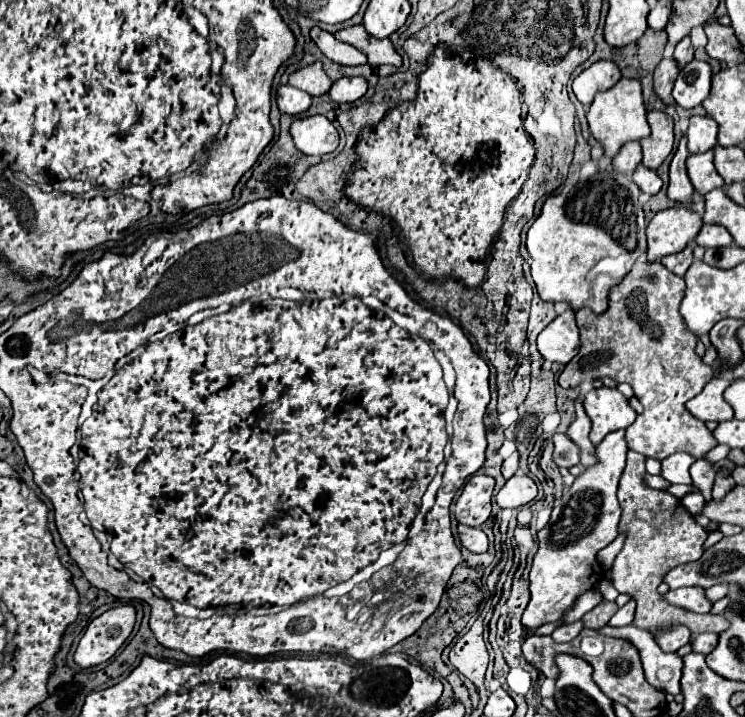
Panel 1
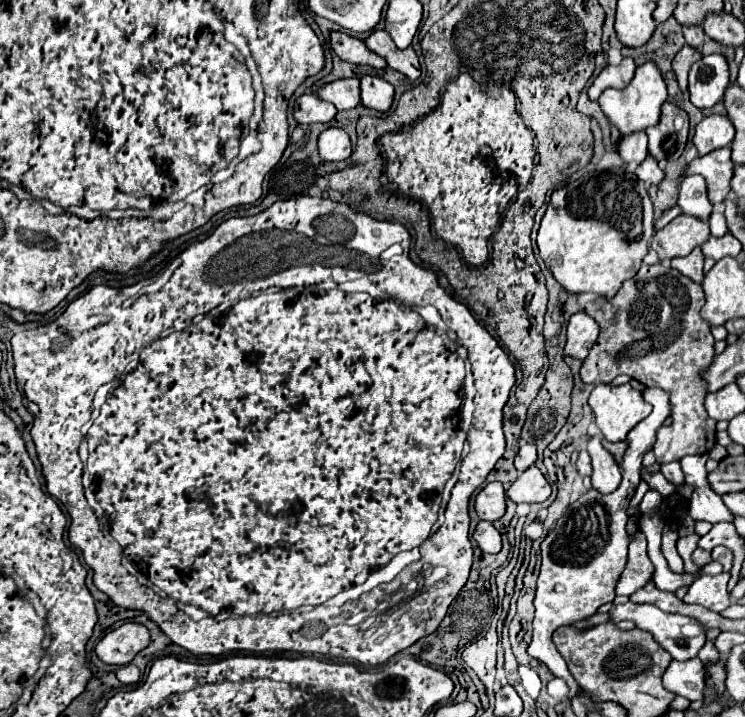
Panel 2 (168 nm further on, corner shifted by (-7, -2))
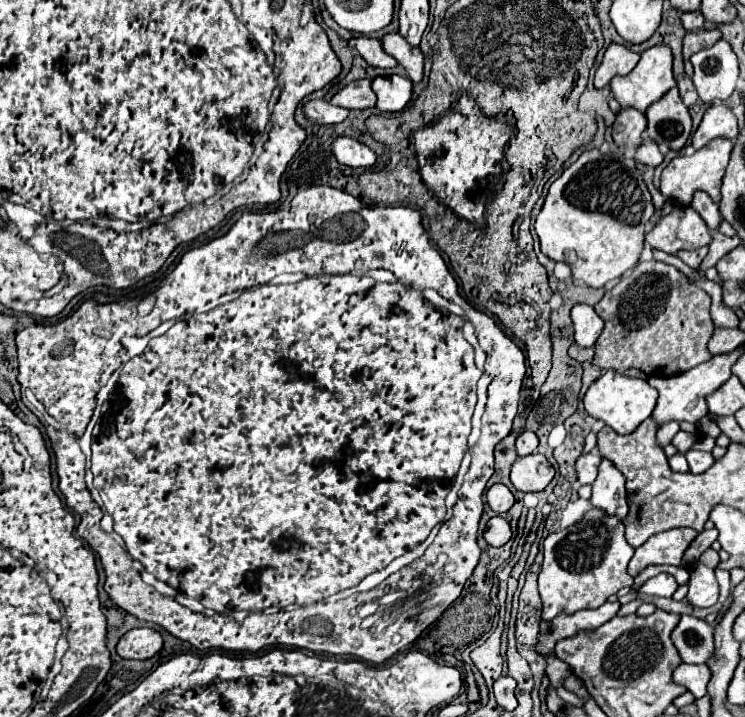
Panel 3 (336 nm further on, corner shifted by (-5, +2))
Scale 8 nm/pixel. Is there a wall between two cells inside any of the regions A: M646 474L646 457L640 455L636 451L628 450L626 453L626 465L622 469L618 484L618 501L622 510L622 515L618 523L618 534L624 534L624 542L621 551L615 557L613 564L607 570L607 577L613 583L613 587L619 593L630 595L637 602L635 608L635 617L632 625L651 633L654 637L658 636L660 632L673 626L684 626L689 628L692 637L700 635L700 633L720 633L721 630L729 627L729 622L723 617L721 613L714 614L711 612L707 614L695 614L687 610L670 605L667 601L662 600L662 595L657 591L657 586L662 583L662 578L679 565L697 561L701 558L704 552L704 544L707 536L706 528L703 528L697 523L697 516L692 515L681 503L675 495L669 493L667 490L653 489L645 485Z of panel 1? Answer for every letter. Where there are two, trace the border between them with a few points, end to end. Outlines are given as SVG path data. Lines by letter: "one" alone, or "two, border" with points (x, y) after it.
A: one

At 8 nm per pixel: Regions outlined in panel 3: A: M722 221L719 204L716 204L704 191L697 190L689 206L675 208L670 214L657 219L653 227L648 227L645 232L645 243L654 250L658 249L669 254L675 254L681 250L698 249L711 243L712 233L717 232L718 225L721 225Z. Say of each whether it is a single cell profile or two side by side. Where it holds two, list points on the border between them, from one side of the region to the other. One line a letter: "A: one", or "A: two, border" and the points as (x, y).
A: two, border (689, 205), (702, 219), (712, 232)

